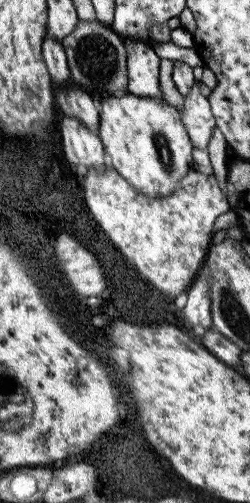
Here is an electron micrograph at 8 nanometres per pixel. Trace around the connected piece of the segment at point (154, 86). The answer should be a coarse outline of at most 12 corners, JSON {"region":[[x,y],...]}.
{"region":[[119,36],[127,54],[127,90],[164,100],[160,57],[147,43]]}

